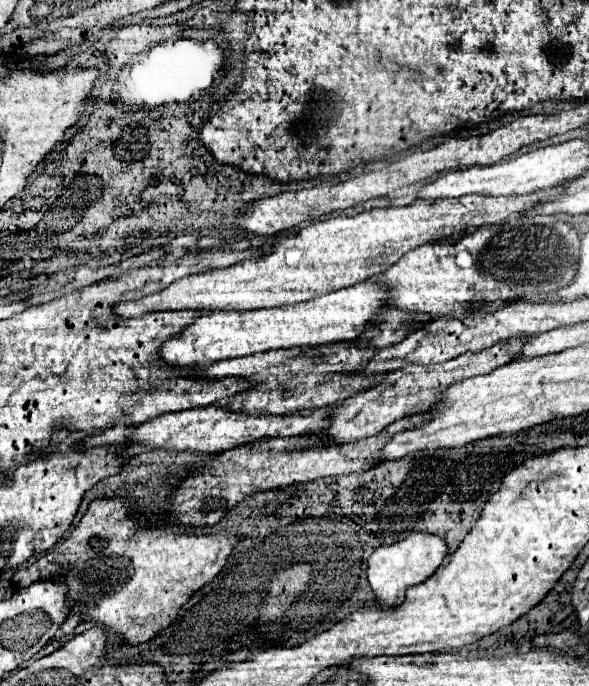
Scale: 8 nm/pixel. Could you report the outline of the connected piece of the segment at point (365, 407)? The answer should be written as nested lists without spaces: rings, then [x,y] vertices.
[[[529,336],[511,338],[507,342],[499,342],[499,344],[487,348],[483,352],[477,352],[477,354],[467,352],[467,354],[461,354],[461,356],[457,356],[449,362],[443,362],[443,364],[431,364],[431,366],[409,364],[401,370],[395,370],[395,372],[387,374],[385,380],[379,386],[375,386],[371,390],[365,390],[361,394],[355,394],[355,396],[343,400],[335,408],[333,424],[329,428],[329,440],[331,442],[357,442],[361,438],[379,434],[381,430],[385,430],[395,420],[427,412],[433,404],[437,404],[443,398],[443,392],[451,384],[463,382],[463,380],[473,378],[473,376],[489,374],[491,370],[509,364],[519,354],[519,350],[523,348],[523,344],[527,340],[529,340]]]

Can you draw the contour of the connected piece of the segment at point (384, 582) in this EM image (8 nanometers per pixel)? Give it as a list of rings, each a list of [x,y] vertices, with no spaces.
[[[413,532],[405,540],[399,540],[389,546],[379,546],[371,558],[369,558],[369,584],[379,600],[387,604],[387,608],[399,606],[405,600],[405,590],[413,584],[425,582],[443,562],[447,554],[447,544],[441,536],[425,534],[425,532]]]

